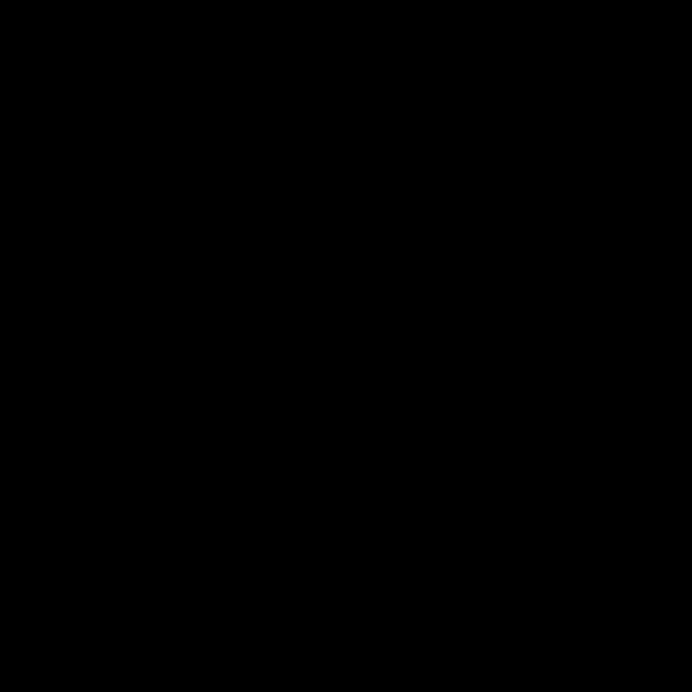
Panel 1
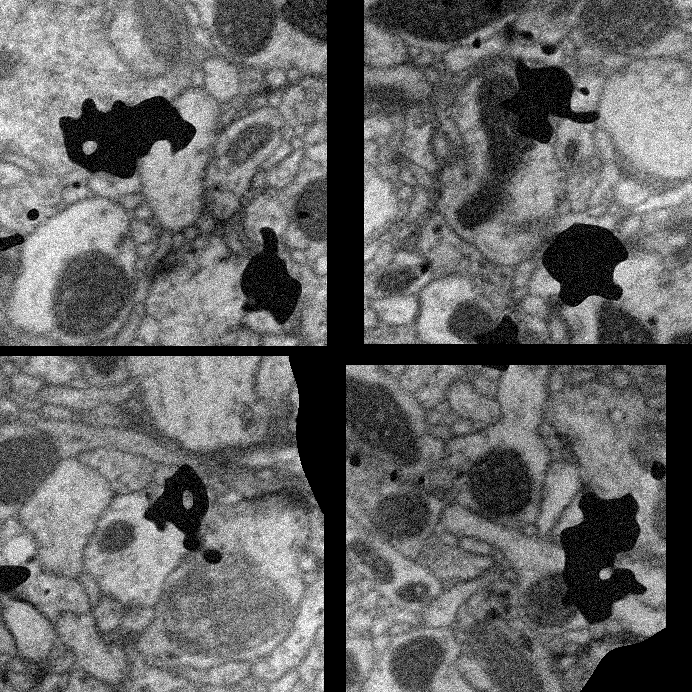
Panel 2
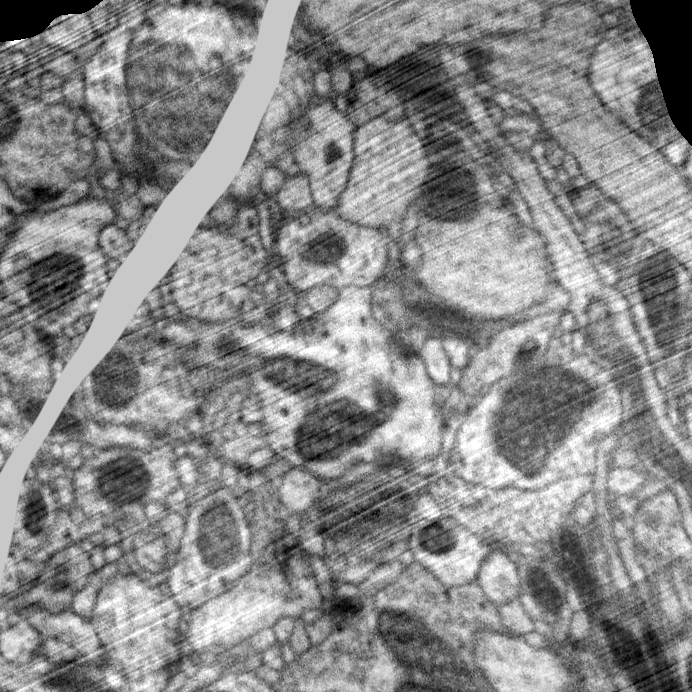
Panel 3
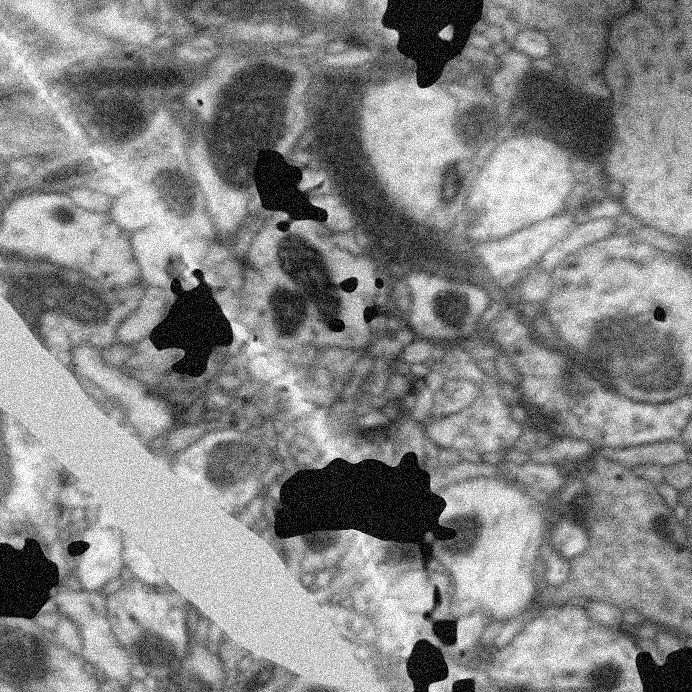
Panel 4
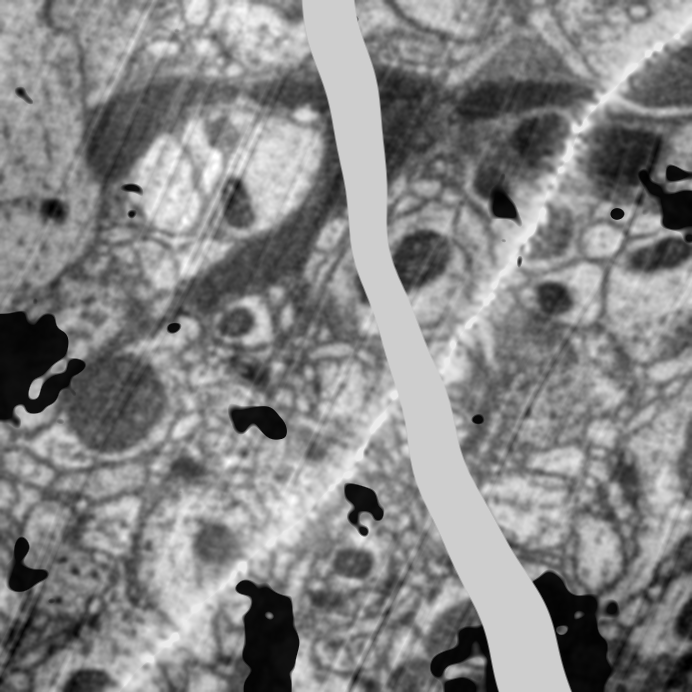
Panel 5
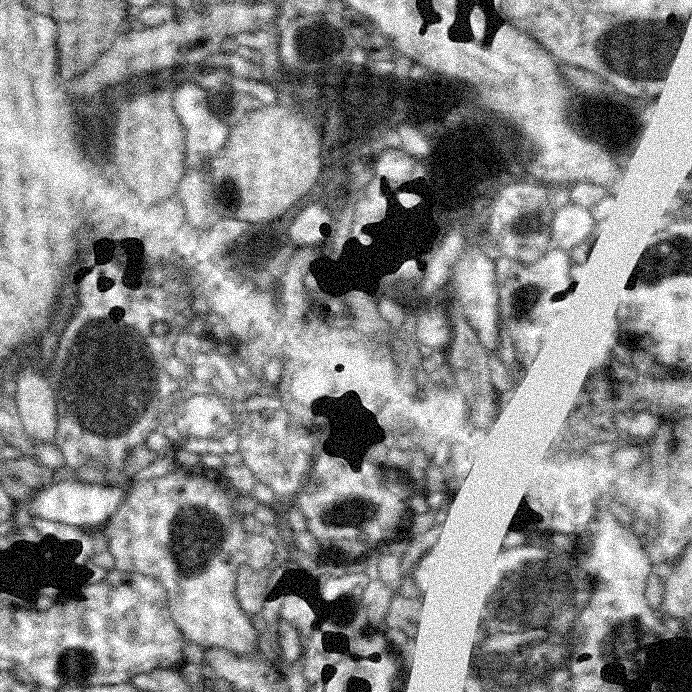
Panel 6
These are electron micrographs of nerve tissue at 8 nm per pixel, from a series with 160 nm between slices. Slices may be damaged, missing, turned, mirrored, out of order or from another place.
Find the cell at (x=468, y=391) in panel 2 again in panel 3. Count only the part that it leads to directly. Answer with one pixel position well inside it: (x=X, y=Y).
(x=114, y=242)

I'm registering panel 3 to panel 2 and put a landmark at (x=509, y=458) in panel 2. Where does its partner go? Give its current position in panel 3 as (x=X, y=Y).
(x=68, y=252)

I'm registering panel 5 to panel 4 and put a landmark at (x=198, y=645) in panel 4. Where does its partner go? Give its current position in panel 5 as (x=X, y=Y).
(x=425, y=621)

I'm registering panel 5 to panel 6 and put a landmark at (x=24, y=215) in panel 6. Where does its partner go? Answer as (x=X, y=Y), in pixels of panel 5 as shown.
(x=53, y=250)

